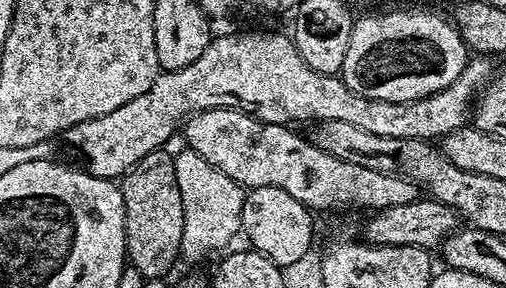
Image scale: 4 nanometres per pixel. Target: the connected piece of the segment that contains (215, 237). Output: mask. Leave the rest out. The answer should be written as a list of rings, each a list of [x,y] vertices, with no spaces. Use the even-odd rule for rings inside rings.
[[[183,149],[174,155],[176,177],[184,201],[184,237],[181,258],[202,259],[209,251],[229,248],[242,230],[242,206],[246,200],[244,188],[232,177],[224,177],[220,169],[208,165],[200,153]],[[221,247],[226,247],[222,248]]]

